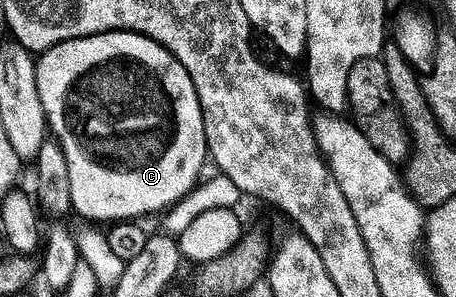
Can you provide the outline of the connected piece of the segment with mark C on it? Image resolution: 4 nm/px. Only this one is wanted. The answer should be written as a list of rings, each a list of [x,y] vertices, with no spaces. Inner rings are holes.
[[[101,33],[95,37],[85,37],[79,41],[65,41],[63,45],[58,45],[54,49],[48,50],[48,52],[41,54],[40,60],[37,62],[38,71],[38,85],[40,100],[44,107],[44,115],[46,116],[47,123],[49,125],[49,132],[53,134],[56,140],[60,143],[60,147],[64,151],[64,159],[68,159],[68,175],[72,179],[72,203],[74,204],[73,212],[79,213],[82,217],[90,223],[98,223],[94,221],[110,221],[109,223],[119,222],[133,222],[135,219],[142,219],[145,213],[158,213],[158,215],[165,214],[167,211],[174,208],[174,206],[185,199],[196,186],[199,184],[200,178],[198,176],[202,173],[202,168],[208,165],[208,150],[206,147],[206,132],[204,131],[204,115],[202,114],[202,108],[200,107],[200,99],[196,95],[196,87],[192,83],[192,79],[188,75],[188,71],[184,71],[182,66],[170,52],[167,51],[160,43],[156,43],[152,39],[143,37],[140,33]]]

